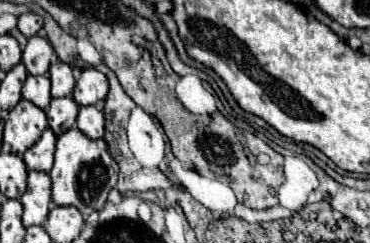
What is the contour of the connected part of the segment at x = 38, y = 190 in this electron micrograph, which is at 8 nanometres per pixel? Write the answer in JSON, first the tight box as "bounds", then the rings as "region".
{"bounds":[19,172,51,226],"region":[[[29,172],[27,192],[19,198],[23,204],[23,226],[43,226],[51,206],[51,180],[45,172]]]}

